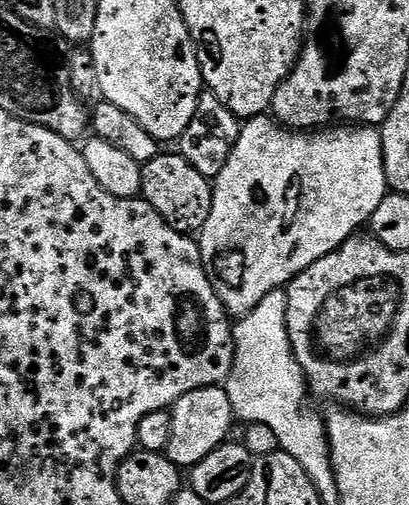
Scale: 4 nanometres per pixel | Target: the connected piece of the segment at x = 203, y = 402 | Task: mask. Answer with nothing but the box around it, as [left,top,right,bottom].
[167,385,234,468]

